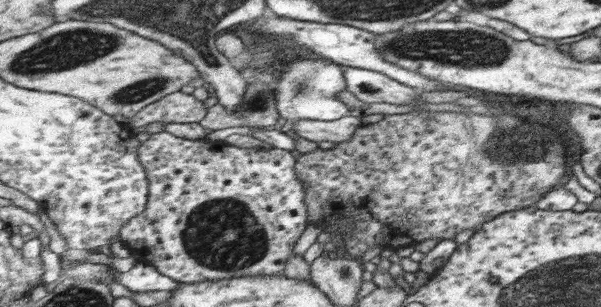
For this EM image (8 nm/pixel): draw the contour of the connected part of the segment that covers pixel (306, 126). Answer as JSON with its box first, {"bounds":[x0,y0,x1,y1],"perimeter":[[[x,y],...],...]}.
{"bounds":[292,115,360,145],"perimeter":[[[346,115],[335,121],[297,120],[293,122],[292,132],[295,138],[301,137],[322,145],[332,145],[351,139],[360,126],[360,118]]]}

